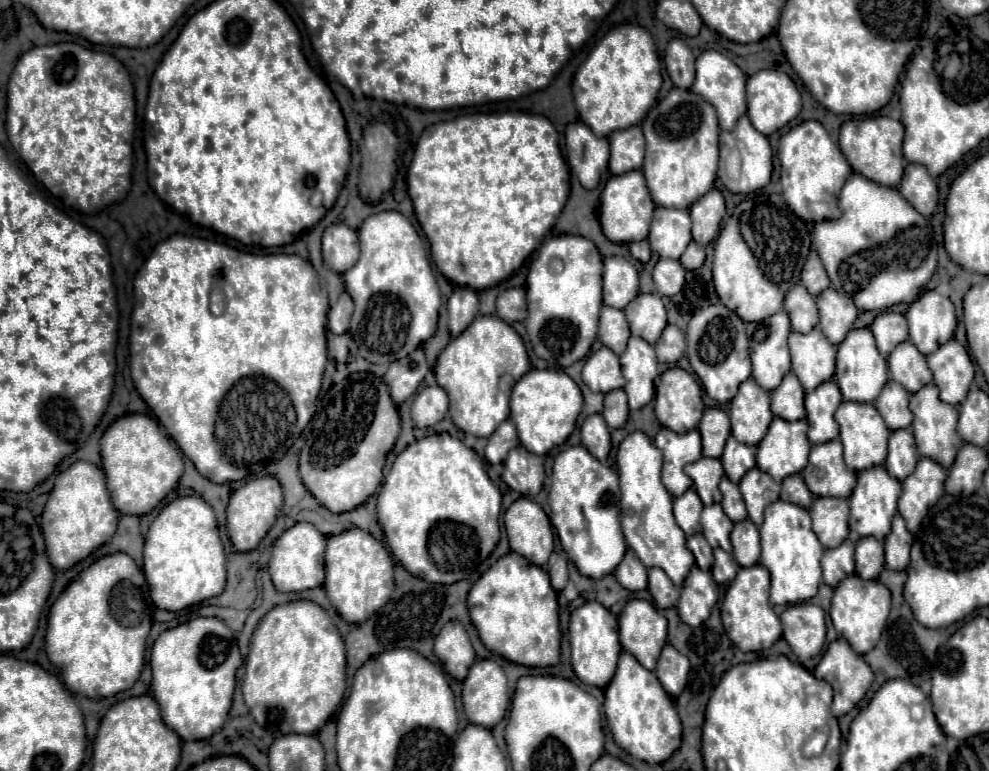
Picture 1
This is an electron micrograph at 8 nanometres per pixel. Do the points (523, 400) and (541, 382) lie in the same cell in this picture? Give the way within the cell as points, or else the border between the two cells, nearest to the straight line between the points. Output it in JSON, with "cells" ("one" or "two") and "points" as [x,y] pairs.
{"cells":"one","points":[[533,402],[525,387]]}

